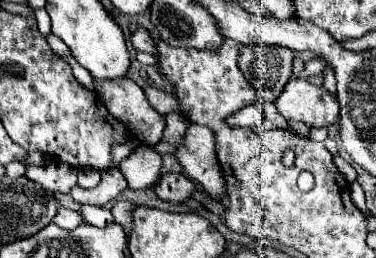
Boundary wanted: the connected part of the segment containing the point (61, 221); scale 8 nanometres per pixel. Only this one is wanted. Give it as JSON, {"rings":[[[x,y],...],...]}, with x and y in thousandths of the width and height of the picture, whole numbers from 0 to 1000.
{"rings":[[[157,806],[152,829],[146,829],[146,853],[141,853],[141,860],[146,860],[152,876],[162,876],[162,884],[199,884],[199,876],[221,868],[210,822],[199,822],[199,814],[178,814],[178,806]]]}

